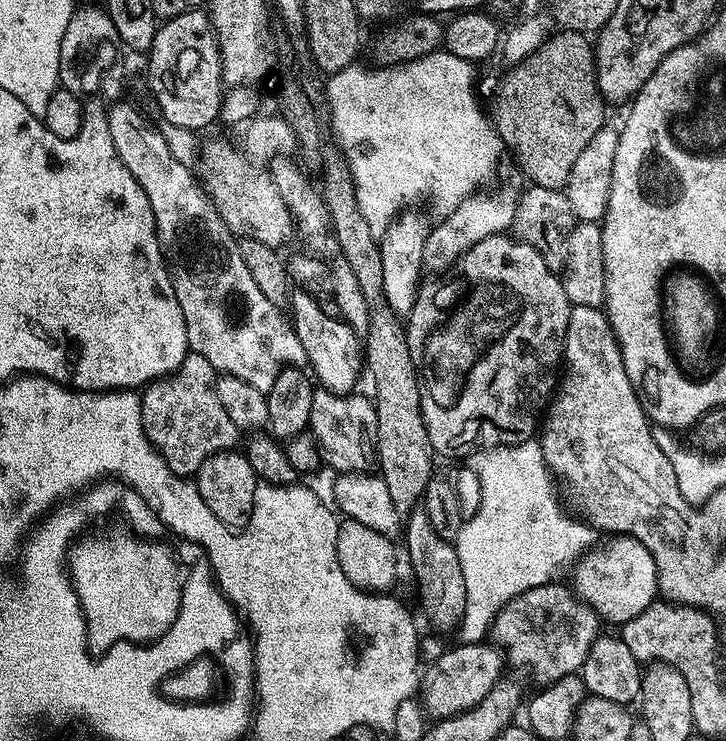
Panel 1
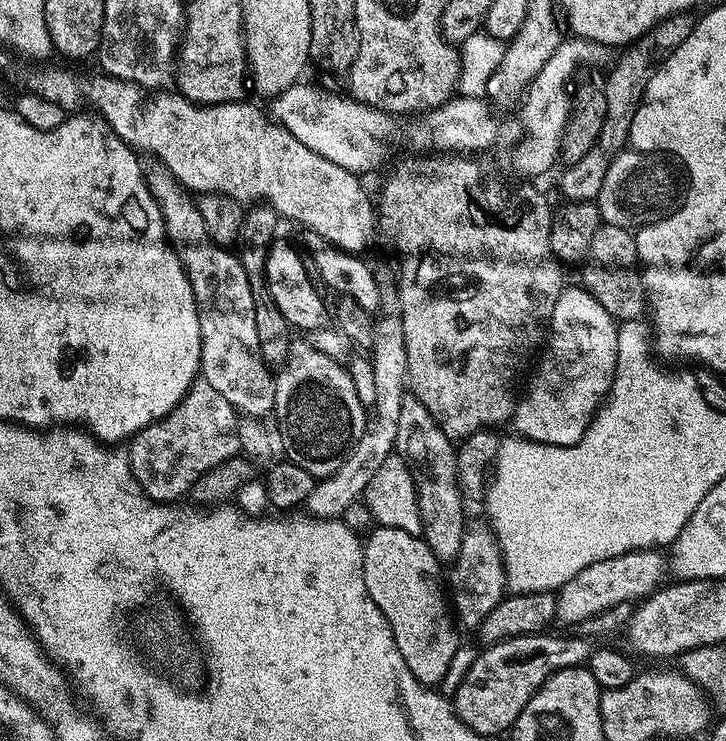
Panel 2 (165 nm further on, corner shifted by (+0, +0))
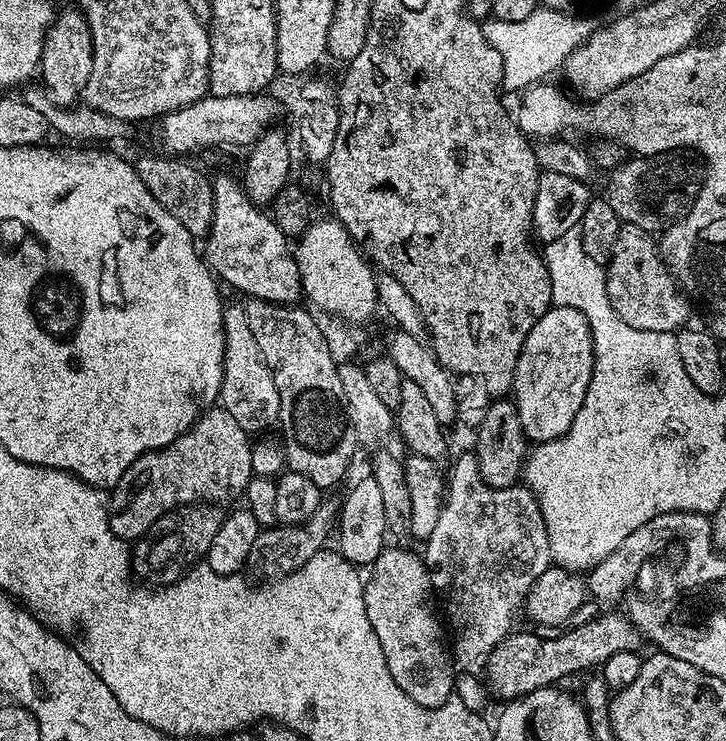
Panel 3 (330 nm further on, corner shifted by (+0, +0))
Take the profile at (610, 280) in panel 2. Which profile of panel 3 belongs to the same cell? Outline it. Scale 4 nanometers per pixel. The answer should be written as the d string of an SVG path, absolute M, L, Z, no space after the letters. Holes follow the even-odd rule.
M621 223L618 242L614 242L604 277L610 306L614 306L614 314L618 314L626 326L634 326L634 330L675 333L689 323L688 300L684 297L687 295L664 265L659 243L638 226Z

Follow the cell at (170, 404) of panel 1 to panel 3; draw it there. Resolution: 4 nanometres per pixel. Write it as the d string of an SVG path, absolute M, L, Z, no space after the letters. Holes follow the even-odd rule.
M213 406L196 419L191 428L184 432L174 442L165 448L153 452L143 452L134 463L128 467L126 474L111 489L108 502L108 521L116 536L121 536L125 542L135 542L150 530L151 524L162 518L168 511L173 511L184 504L213 504L224 506L227 500L238 501L245 495L247 484L254 477L251 468L251 448L253 441L223 406Z

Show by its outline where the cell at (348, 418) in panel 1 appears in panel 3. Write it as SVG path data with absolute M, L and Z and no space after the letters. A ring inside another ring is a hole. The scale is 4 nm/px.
M253 298L243 307L250 331L254 333L254 342L258 342L258 350L274 378L274 386L278 386L278 432L284 444L287 467L298 474L306 474L306 478L310 478L310 482L317 484L321 490L328 490L347 474L352 464L352 455L358 449L358 441L348 413L345 391L342 390L338 364L331 357L330 347L319 329L317 317L311 316L301 306L275 304Z

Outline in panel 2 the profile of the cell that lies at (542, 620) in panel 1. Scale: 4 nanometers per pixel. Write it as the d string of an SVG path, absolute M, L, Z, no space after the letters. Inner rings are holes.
M656 550L627 552L621 556L606 558L602 562L594 562L594 566L586 566L586 570L574 574L574 578L570 578L570 582L566 582L555 593L556 620L578 626L587 620L596 619L614 606L651 596L661 587L665 579L663 576L666 576L666 560L660 555Z

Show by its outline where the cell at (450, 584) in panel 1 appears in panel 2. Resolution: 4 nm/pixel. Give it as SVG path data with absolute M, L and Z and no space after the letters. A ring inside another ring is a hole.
M411 394L405 395L402 402L402 414L398 414L398 438L396 446L399 455L404 457L414 478L418 514L422 518L424 531L422 537L440 562L455 561L462 550L462 538L466 531L464 525L464 507L466 501L460 495L456 477L457 445L434 422L430 410L418 402Z

